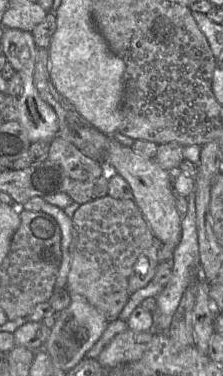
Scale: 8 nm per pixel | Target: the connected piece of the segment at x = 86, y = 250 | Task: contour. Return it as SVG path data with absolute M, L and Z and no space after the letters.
M107 195L80 204L72 216L68 293L83 296L108 323L119 319L129 300L128 285L134 265L155 238L133 199L120 200Z

